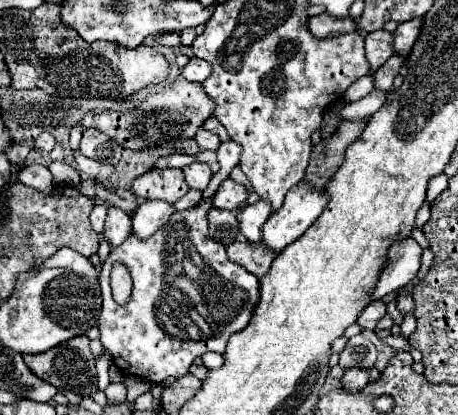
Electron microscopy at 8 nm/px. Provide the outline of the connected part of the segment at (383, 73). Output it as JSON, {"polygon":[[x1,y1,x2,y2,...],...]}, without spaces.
{"polygon":[[393,54,387,64,383,64,377,72,375,72,375,86,389,92,393,88,393,78,399,74,401,66,405,64,405,60,399,54]]}

